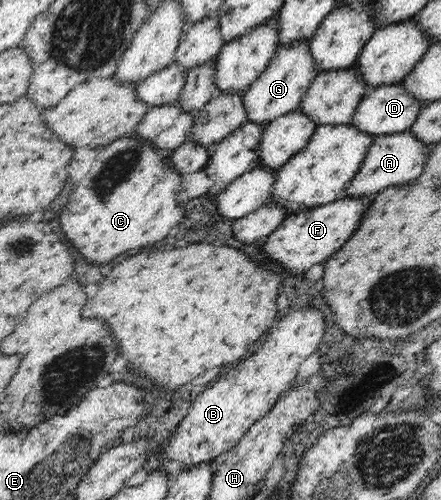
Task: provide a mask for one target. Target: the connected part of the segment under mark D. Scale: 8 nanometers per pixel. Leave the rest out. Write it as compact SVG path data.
M402 81L376 85L358 104L356 114L352 116L352 123L356 127L360 127L362 131L372 133L374 136L396 134L410 129L425 105L422 99L418 99L416 95L412 95L406 89L406 85Z

